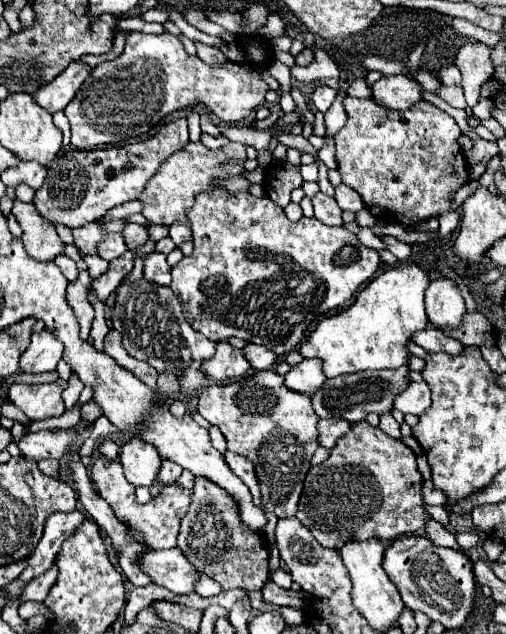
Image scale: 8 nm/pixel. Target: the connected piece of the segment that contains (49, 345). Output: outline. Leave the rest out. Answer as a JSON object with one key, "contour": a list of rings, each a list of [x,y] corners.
{"contour":[[[47,331],[33,333],[27,351],[21,355],[19,365],[23,373],[49,373],[57,367],[63,355],[63,345]]]}

